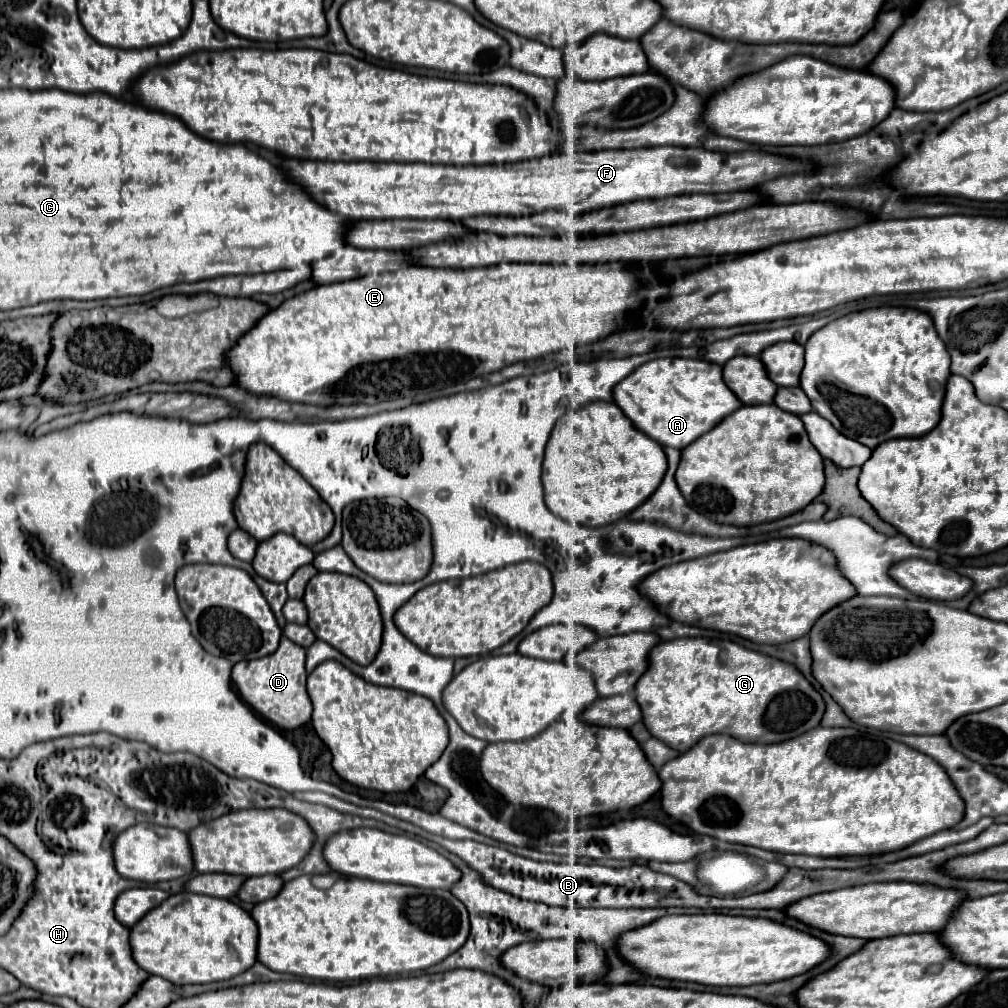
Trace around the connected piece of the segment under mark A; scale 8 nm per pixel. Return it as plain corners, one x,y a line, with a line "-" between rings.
659,358
643,364
613,390
615,404
625,416
663,446
685,448
701,434
715,428
741,402
725,386
719,364
691,358

